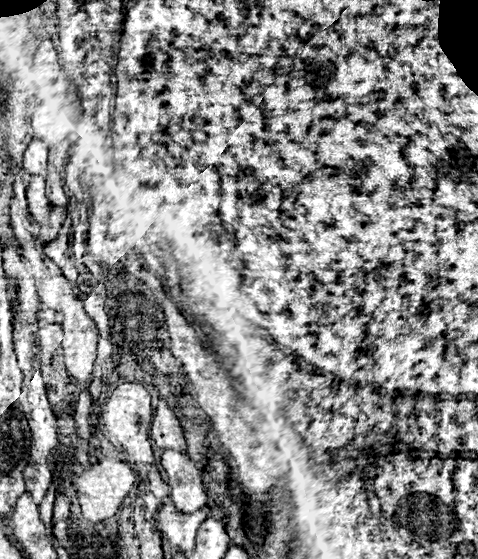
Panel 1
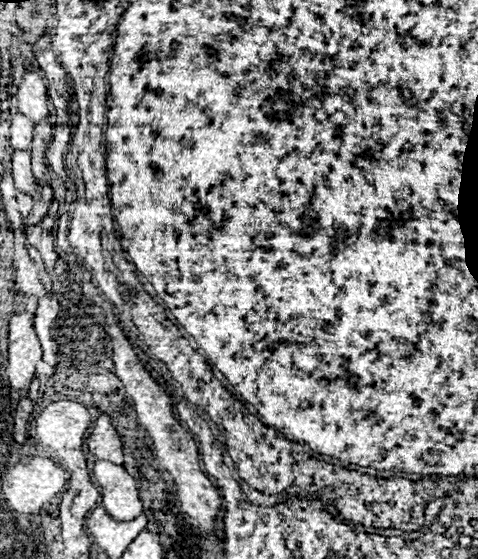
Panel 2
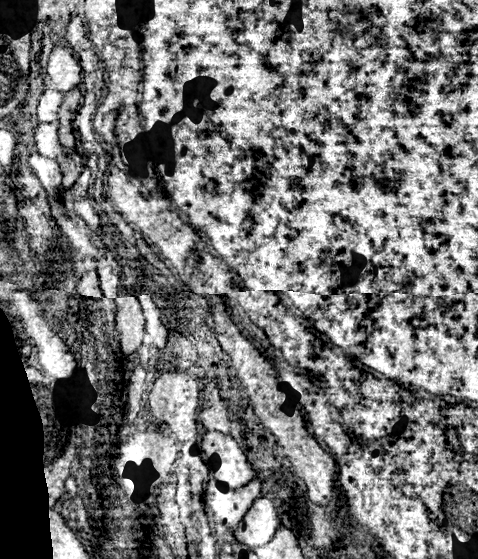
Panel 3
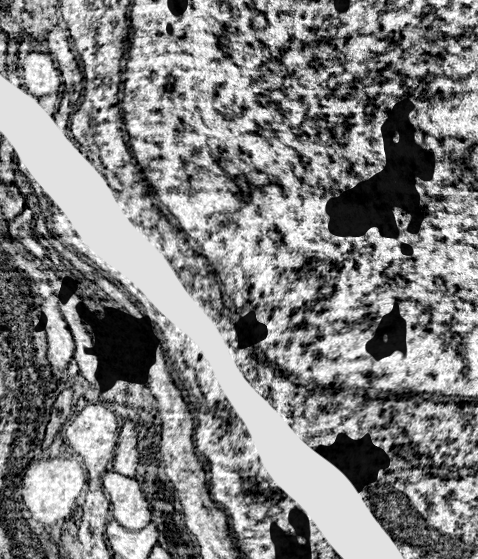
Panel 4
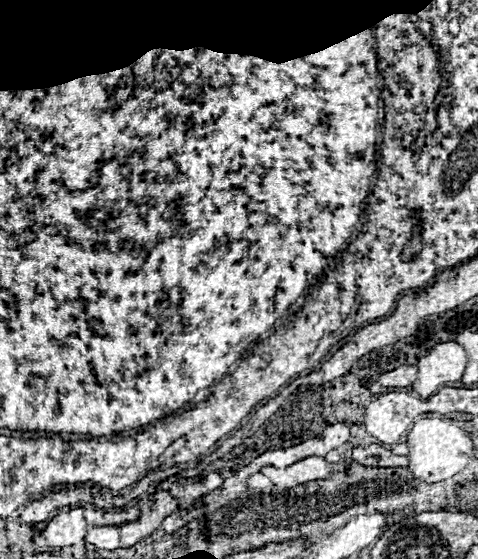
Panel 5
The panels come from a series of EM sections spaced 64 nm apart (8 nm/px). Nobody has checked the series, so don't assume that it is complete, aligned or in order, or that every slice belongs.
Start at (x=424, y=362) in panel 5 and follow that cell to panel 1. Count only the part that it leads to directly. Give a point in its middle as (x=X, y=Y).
(x=187, y=490)

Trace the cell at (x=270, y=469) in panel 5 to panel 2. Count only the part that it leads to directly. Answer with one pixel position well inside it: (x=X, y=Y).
(x=25, y=353)

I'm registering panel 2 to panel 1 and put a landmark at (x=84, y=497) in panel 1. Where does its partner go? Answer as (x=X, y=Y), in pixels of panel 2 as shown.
(x=12, y=496)

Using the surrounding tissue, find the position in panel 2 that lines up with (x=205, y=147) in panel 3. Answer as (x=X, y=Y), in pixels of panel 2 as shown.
(x=157, y=187)

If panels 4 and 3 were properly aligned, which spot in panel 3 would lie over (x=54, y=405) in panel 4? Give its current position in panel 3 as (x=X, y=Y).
(x=132, y=378)

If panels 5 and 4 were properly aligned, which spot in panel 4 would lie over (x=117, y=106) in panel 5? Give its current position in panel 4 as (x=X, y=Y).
(x=444, y=150)

